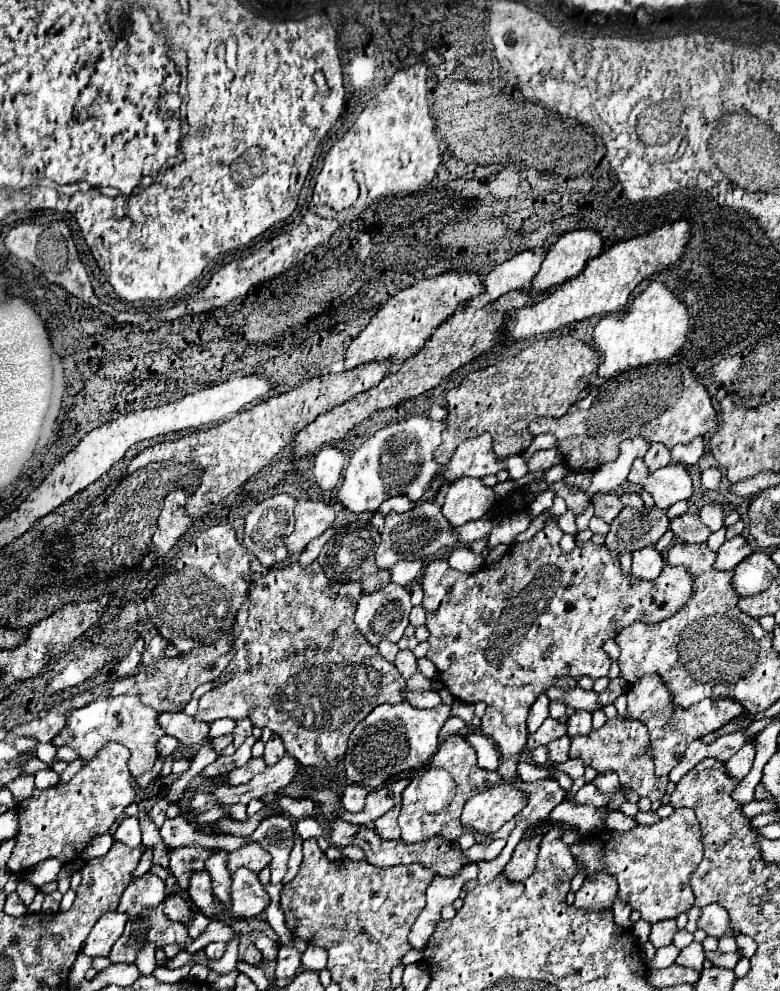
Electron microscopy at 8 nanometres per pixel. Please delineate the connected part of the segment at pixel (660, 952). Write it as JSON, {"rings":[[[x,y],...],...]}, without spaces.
{"rings":[[[675,945],[657,949],[657,955],[655,955],[655,959],[649,963],[649,967],[651,967],[651,969],[665,969],[665,967],[669,967],[669,965],[675,963],[677,955],[679,955],[679,949],[677,949]]]}

